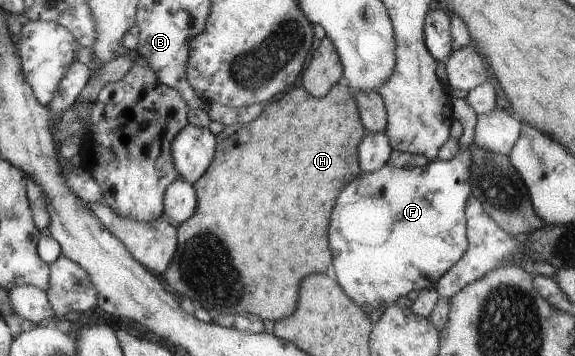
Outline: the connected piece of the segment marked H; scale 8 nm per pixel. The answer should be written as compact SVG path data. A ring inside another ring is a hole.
M335 82L325 96L313 97L303 87L292 88L279 97L279 100L271 102L253 122L249 124L233 123L225 125L223 129L216 134L217 146L213 154L213 160L205 169L205 172L192 183L196 192L195 212L182 223L179 223L177 230L177 248L173 252L171 262L167 270L160 276L161 281L171 286L177 294L193 300L198 305L198 313L207 320L213 320L218 314L223 315L244 315L255 314L261 320L271 320L275 322L280 318L289 316L295 309L297 300L297 282L307 276L309 272L325 273L329 264L331 264L331 254L327 248L327 220L331 206L337 198L337 194L345 188L353 176L360 173L358 165L357 146L364 135L364 127L359 118L359 110L353 98L353 91L343 84ZM243 130L247 132L247 140L239 140L237 132Z

